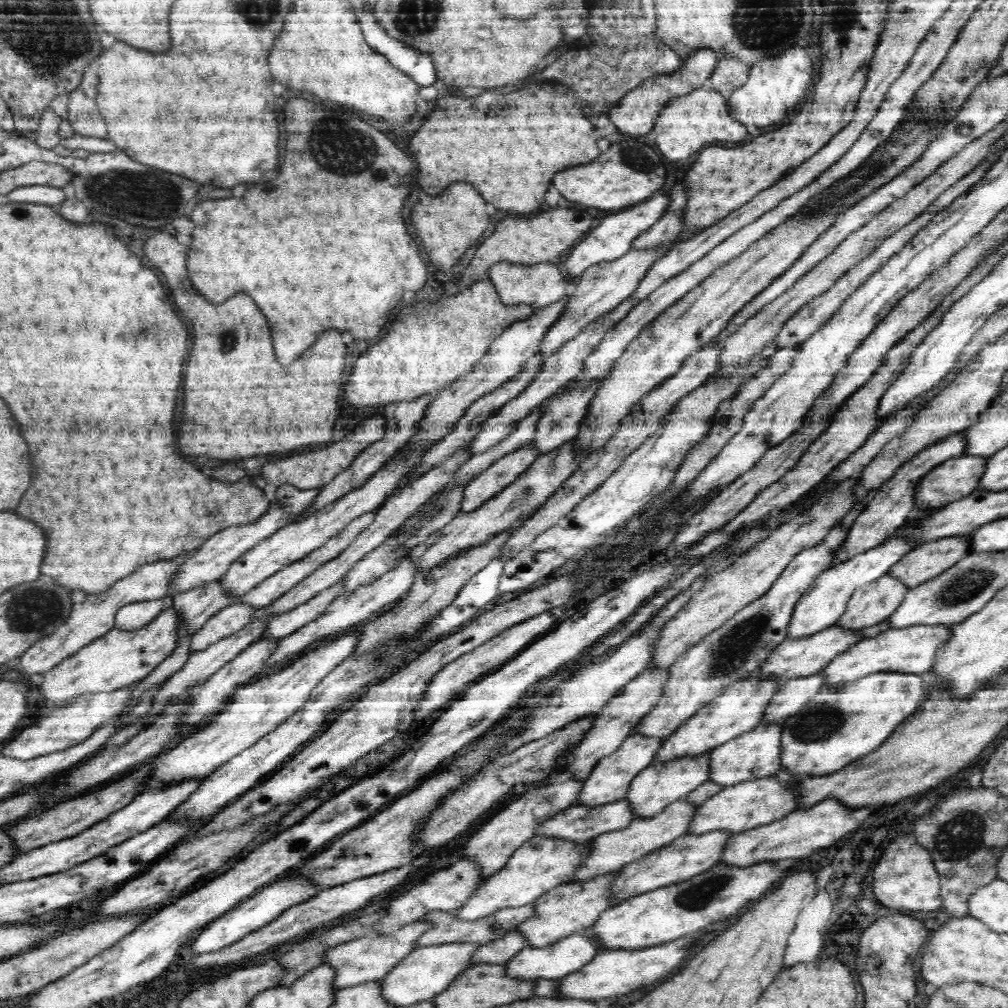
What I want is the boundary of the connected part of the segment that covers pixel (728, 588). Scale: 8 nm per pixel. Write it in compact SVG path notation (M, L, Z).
M858 476L848 478L836 490L814 504L813 508L806 510L802 516L780 526L772 536L768 536L768 540L758 543L752 551L740 555L732 566L712 575L702 588L689 598L688 604L680 609L674 618L670 618L662 625L658 640L655 640L653 655L650 656L650 668L668 669L683 652L699 644L702 638L706 638L708 634L726 624L744 606L752 604L753 600L761 597L771 584L774 584L794 556L806 547L817 545L826 536L826 532L850 511L854 504L853 488L857 480Z

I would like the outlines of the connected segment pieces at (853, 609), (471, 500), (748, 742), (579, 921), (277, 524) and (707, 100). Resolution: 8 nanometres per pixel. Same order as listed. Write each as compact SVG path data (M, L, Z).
M889 573L858 587L850 597L846 612L836 626L846 631L860 631L890 618L906 596L907 586Z
M532 440L496 459L487 469L466 484L458 513L472 512L484 504L485 500L496 496L503 488L506 488L506 485L515 481L522 472L526 472L537 457L537 444Z
M772 722L760 724L754 730L743 732L737 738L720 744L709 753L709 781L723 787L730 787L742 782L749 782L754 778L766 778L780 772L780 752L778 738L781 737L782 723Z
M618 871L595 876L585 881L573 881L552 888L550 892L542 893L533 903L533 913L525 921L522 921L514 931L525 938L530 947L544 947L555 943L561 938L578 932L585 932L590 924L597 921L599 914L622 902L622 899L610 895L614 876Z
M286 483L280 485L275 493L275 498L270 501L267 511L254 520L253 523L234 525L211 536L202 546L194 551L190 558L186 558L181 568L178 568L177 575L170 580L170 593L172 597L176 593L187 591L207 582L220 579L223 574L226 574L230 565L254 548L256 544L260 544L266 537L272 536L278 529L294 523L312 502L318 496L320 487L310 487L309 489L298 489L294 485Z
M696 87L685 95L672 97L659 112L654 124L656 145L670 160L694 158L706 144L734 144L748 138L750 128L730 115L728 97L714 89Z

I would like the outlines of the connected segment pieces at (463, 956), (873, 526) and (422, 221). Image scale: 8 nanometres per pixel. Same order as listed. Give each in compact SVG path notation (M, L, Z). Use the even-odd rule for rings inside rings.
M446 943L414 948L403 956L386 976L378 980L383 1000L396 1007L410 1006L423 1000L432 1001L434 996L442 992L464 969L474 965L471 956L478 947L478 944Z
M965 431L954 432L954 434L946 436L944 440L924 448L924 450L918 452L917 456L914 456L914 459L902 464L902 467L898 468L897 472L894 472L893 478L882 484L882 488L873 494L866 508L858 514L857 520L854 520L854 524L850 526L850 532L846 536L845 544L838 550L832 565L880 546L890 536L890 532L894 532L894 528L907 522L916 511L913 492L918 480L921 480L922 476L931 468L942 464L942 461L963 454L965 444Z
M454 182L440 196L416 204L410 212L410 218L416 230L416 238L428 252L430 262L442 272L448 272L464 256L464 252L474 246L484 234L484 228L490 220L486 212L486 202L482 200L480 192L468 182Z

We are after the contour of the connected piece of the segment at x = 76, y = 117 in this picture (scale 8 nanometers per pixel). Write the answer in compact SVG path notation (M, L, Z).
M80 87L69 94L68 121L75 134L91 138L108 138L104 117L98 112L96 101Z

